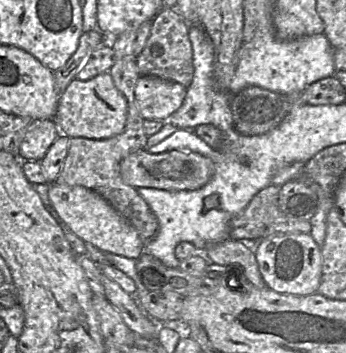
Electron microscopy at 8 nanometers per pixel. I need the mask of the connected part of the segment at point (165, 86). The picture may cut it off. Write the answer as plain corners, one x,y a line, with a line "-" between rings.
141,75
135,86
135,102
146,120
164,120
177,111
187,88
175,81

